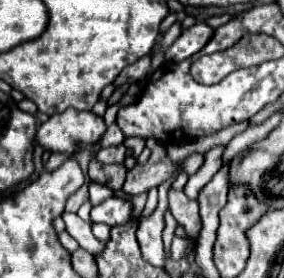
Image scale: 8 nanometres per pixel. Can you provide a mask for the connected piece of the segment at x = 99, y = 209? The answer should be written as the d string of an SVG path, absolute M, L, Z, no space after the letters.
M114 195L114 197L92 207L90 221L92 223L104 223L108 227L124 225L130 219L130 211L132 211L132 203L124 197Z

